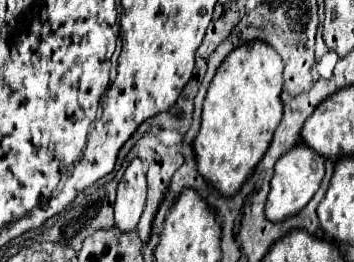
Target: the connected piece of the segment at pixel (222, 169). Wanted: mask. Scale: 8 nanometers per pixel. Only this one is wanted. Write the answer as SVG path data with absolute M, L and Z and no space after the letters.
M247 42L235 48L211 80L193 150L199 174L223 196L237 194L267 152L273 132L281 122L281 88L283 60L265 42Z

